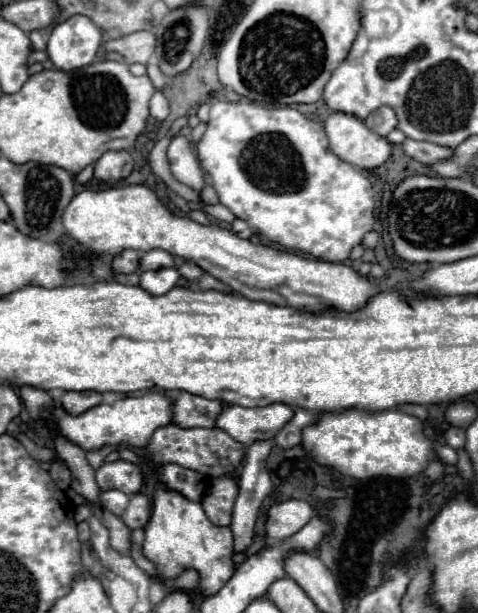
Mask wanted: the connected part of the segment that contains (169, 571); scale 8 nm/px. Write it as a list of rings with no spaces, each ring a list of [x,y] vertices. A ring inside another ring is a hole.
[[[162,487],[154,493],[154,509],[152,517],[146,525],[144,537],[144,555],[156,565],[162,581],[170,581],[180,577],[190,567],[198,571],[200,585],[198,593],[202,597],[214,595],[230,575],[234,575],[234,549],[232,549],[232,531],[230,527],[216,527],[208,521],[200,503],[188,501],[176,491],[166,491]]]

